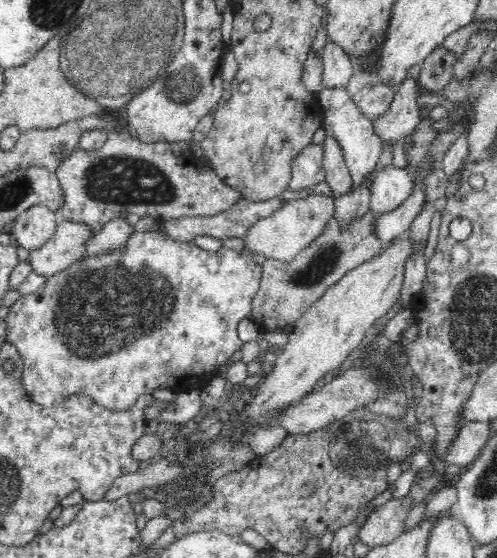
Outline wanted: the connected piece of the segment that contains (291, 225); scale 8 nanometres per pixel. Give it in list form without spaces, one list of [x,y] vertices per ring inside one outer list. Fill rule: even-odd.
[[[313,194],[308,197],[284,202],[269,215],[256,219],[242,235],[243,247],[250,253],[258,253],[260,256],[289,261],[296,256],[308,243],[311,243],[334,215],[334,198],[323,194]]]

